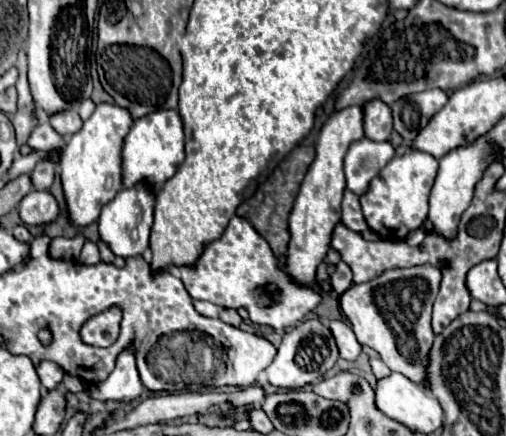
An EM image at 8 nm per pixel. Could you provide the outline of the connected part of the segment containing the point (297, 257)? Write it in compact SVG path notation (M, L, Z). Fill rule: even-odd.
M350 105L342 111L334 111L330 119L320 129L320 139L316 145L316 159L310 165L300 193L296 197L292 215L290 215L290 247L288 247L288 261L286 269L294 281L300 281L302 285L312 285L316 279L316 267L328 253L328 237L332 237L332 225L340 221L340 197L346 189L344 179L344 153L348 151L350 143L364 137L362 127L364 111L360 105Z

